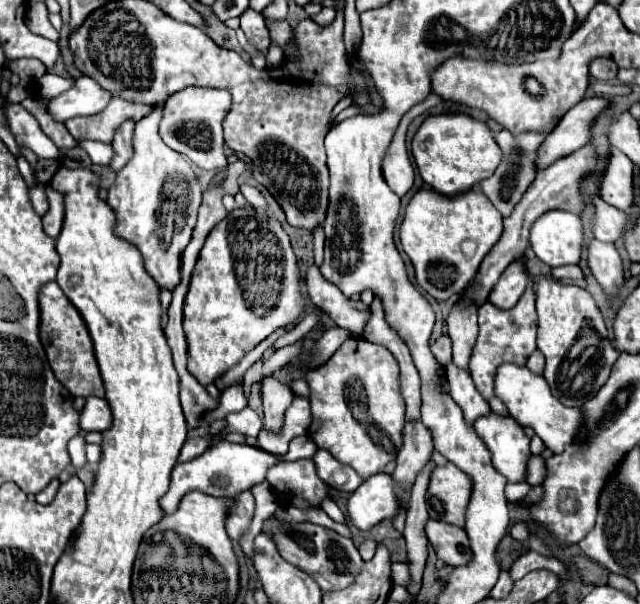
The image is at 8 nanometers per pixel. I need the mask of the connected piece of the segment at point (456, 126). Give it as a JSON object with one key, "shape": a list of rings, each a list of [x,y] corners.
{"shape":[[[440,114],[428,116],[412,138],[412,156],[416,160],[422,180],[436,192],[454,196],[470,190],[480,180],[494,174],[500,164],[502,152],[482,120],[474,120],[468,114]]]}

